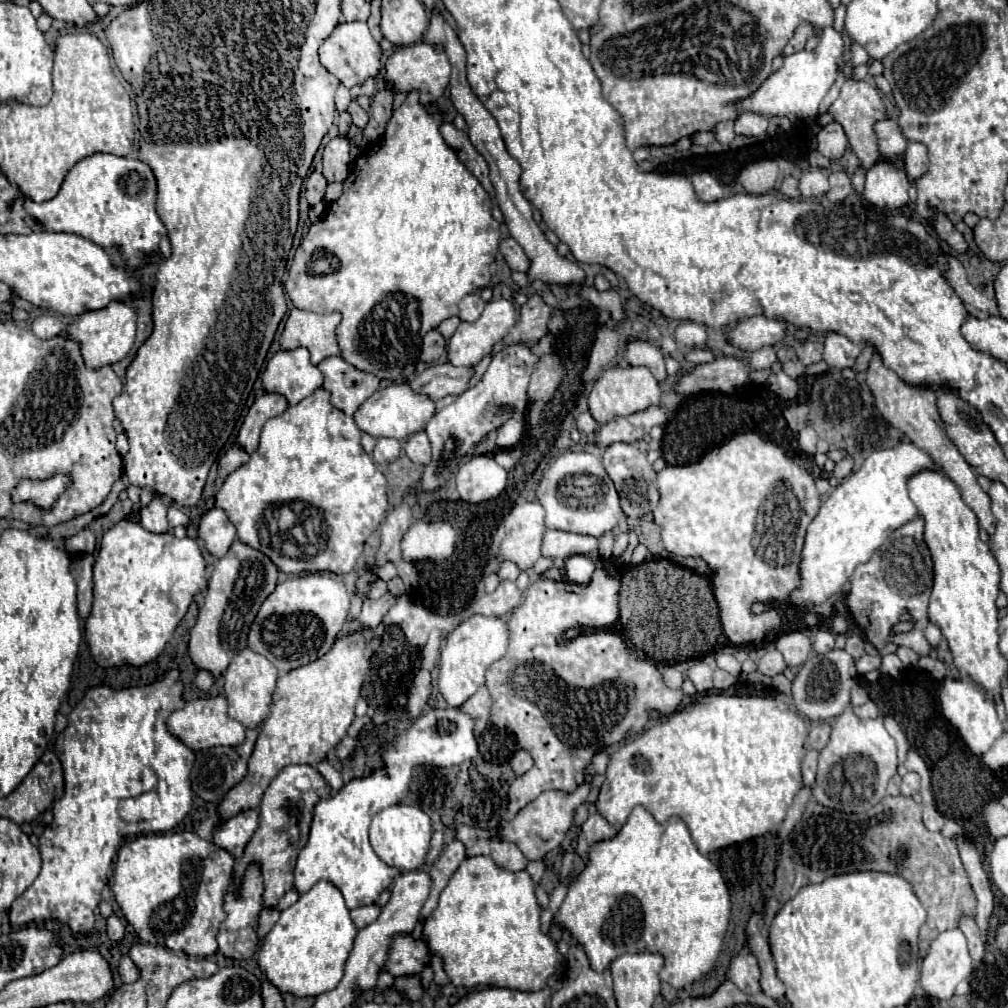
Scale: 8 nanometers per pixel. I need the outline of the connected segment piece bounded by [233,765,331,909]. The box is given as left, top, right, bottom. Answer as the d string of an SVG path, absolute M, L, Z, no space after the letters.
M289 765L285 767L269 785L263 795L261 811L259 811L259 829L251 837L245 847L243 857L235 865L235 889L239 889L241 879L249 865L257 863L263 875L263 903L269 909L277 909L279 899L285 891L293 889L293 865L297 861L299 851L305 847L309 837L309 827L313 819L313 807L317 801L331 795L329 783L319 775L319 771L311 765Z

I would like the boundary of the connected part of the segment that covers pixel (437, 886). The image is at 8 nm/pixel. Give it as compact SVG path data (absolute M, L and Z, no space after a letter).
M451 841L443 853L439 855L437 863L433 865L433 869L429 871L429 875L433 877L433 887L431 887L431 895L423 905L421 911L421 919L427 919L431 915L431 911L437 907L439 901L439 893L443 891L443 887L447 885L447 881L451 879L451 875L457 871L457 867L461 865L461 861L465 859L465 845L461 841Z

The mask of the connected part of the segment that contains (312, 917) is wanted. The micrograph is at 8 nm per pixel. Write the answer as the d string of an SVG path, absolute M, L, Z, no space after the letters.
M319 881L307 893L299 895L297 903L281 911L277 925L261 943L259 965L281 993L317 997L339 985L355 937L357 927L349 917L341 891L331 881Z

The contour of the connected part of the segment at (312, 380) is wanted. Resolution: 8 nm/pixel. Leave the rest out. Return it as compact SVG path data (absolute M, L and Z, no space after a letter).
M299 347L293 351L277 351L269 359L261 381L267 393L283 395L289 405L297 405L321 387L323 375L309 361L309 351Z

